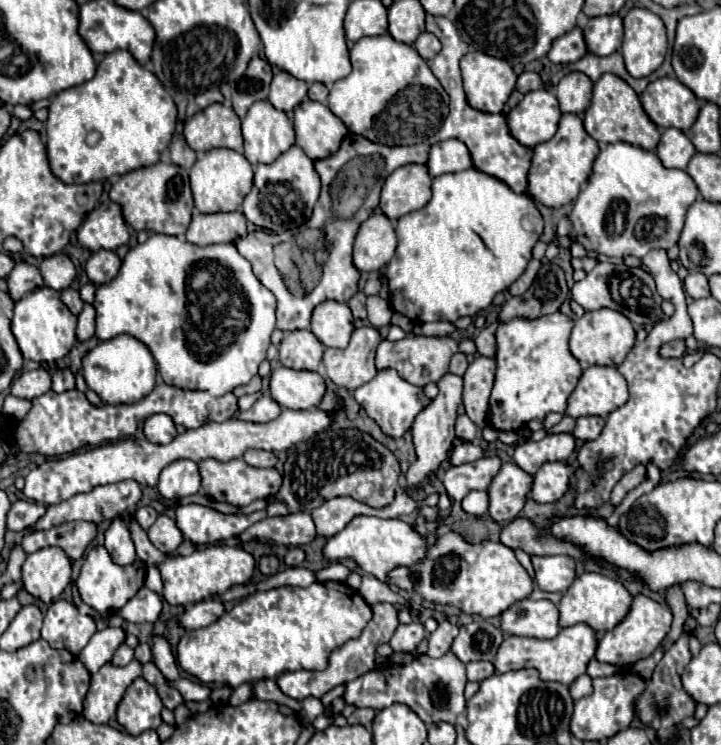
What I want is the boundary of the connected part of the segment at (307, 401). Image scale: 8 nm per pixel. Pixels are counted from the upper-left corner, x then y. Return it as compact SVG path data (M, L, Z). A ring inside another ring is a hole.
M278 366L272 372L270 394L272 398L290 410L308 410L320 404L326 392L324 378L310 370L292 370Z

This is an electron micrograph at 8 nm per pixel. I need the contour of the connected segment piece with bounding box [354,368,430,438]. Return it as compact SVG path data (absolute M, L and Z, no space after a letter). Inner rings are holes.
M392 368L378 370L378 374L376 374L376 378L372 382L368 382L368 384L354 390L354 398L366 410L366 414L370 418L374 418L378 422L378 426L388 436L394 436L394 438L400 438L406 430L410 430L412 428L412 418L416 418L416 414L420 412L420 406L426 406L430 402L422 394L422 388L406 382Z

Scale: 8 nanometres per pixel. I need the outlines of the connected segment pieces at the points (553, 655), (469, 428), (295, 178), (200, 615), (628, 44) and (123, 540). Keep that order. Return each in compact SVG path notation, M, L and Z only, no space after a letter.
M574 624L568 628L560 628L558 636L552 640L536 640L536 638L524 638L524 636L506 636L494 666L498 672L510 672L520 668L536 668L540 672L542 680L554 680L562 684L572 684L578 676L586 672L588 662L594 658L596 652L596 632L588 624Z
M466 414L458 416L458 420L456 420L454 428L456 438L459 440L466 440L466 442L472 442L472 440L476 438L476 434L478 434L476 424L474 424Z
M292 146L284 154L280 154L272 164L256 164L254 168L254 186L252 192L242 202L244 216L270 232L284 232L290 228L298 228L312 214L312 208L320 194L320 178L314 170L314 162L300 150Z
M208 600L208 602L198 602L186 608L186 612L180 616L180 622L186 630L196 630L216 622L220 614L224 614L224 604L218 600Z
M632 8L624 18L621 53L626 70L634 78L652 74L666 54L666 26L646 8Z
M118 514L106 530L106 550L116 564L132 564L136 560L136 550L130 536L130 522L124 514Z

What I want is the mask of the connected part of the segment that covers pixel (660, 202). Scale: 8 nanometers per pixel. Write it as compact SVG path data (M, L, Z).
M614 142L603 147L594 162L592 176L586 184L586 188L578 194L574 202L574 210L570 212L574 230L572 238L586 246L588 252L598 252L606 256L626 258L626 256L638 256L642 258L652 248L672 248L682 232L684 226L684 214L688 206L696 200L698 188L692 182L692 178L684 170L676 168L664 168L660 158L644 150L640 146L632 146L628 142Z

